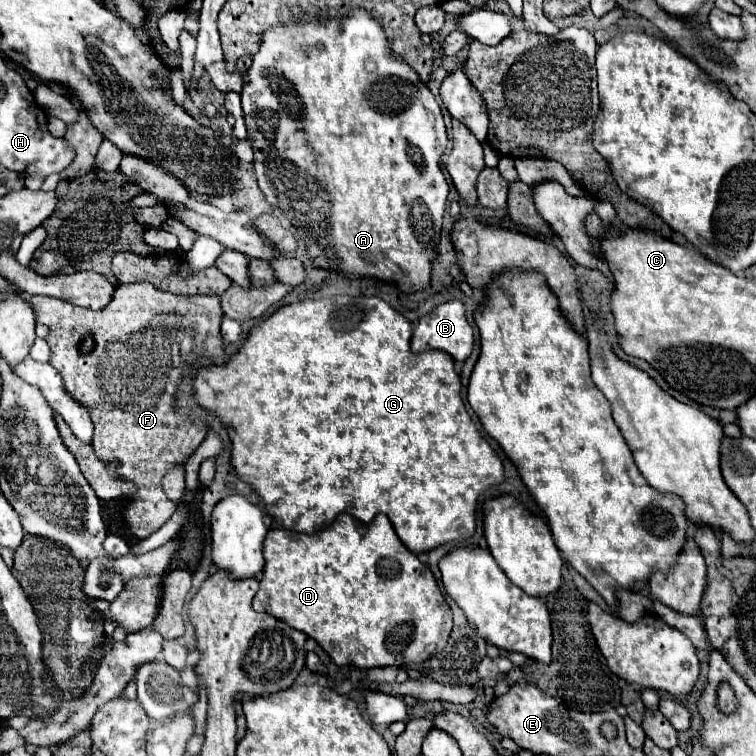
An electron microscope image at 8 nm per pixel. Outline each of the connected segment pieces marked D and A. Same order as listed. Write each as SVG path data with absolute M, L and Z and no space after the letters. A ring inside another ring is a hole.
M343 513L343 519L337 519L329 529L317 531L315 535L305 535L305 533L295 533L295 531L287 531L283 527L275 527L267 533L265 539L265 547L263 547L263 555L265 555L265 567L263 567L263 579L261 579L261 587L253 599L253 609L255 611L263 611L269 613L281 621L285 621L287 625L291 625L293 629L299 629L303 633L307 633L309 637L313 637L329 655L337 665L355 665L361 669L371 669L371 667L387 667L387 665L403 665L403 663L423 663L429 657L433 657L435 653L439 653L451 633L453 627L453 619L451 619L451 609L443 597L443 593L439 591L439 585L433 577L433 573L429 571L429 567L425 563L421 563L417 559L417 555L413 555L397 537L391 521L387 515L379 513L371 523L361 523L355 517Z
M363 7L351 9L345 17L335 17L327 21L311 19L311 21L289 21L283 25L271 25L261 35L259 51L253 55L253 65L247 71L247 83L241 91L241 105L245 113L245 125L247 125L247 139L255 151L255 173L257 183L263 195L271 205L277 205L283 213L283 217L295 225L297 229L303 229L309 233L309 255L313 257L317 267L333 269L343 275L351 277L377 277L385 281L399 283L399 287L405 291L415 291L429 285L429 273L431 273L431 259L437 255L437 245L441 237L441 219L447 203L447 181L439 169L439 157L447 147L447 131L440 105L429 91L429 87L419 79L415 69L407 65L401 57L395 57L391 53L391 43L385 35L383 25Z

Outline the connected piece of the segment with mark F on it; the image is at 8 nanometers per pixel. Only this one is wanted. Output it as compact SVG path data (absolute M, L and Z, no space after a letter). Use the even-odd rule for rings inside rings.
M129 283L119 285L113 293L111 303L101 309L85 309L75 307L63 299L45 297L45 295L25 295L27 303L33 307L35 321L45 323L51 331L47 335L47 343L51 347L51 365L61 373L65 389L71 393L73 399L89 407L91 419L95 425L93 435L93 449L99 461L115 465L117 473L123 479L129 479L139 485L137 497L131 499L131 505L125 511L125 521L131 527L131 531L145 539L151 533L155 533L177 509L173 501L169 501L161 489L161 477L171 469L173 465L185 463L189 455L197 449L197 445L205 439L209 427L207 421L195 419L191 415L185 415L175 407L179 385L185 379L183 361L195 363L197 359L215 359L213 363L219 363L225 357L225 345L221 339L221 321L223 321L223 309L221 309L221 297L217 295L173 295L163 293L155 289L149 283ZM85 335L91 335L95 345L89 355L83 355L79 351L79 343L85 339Z

